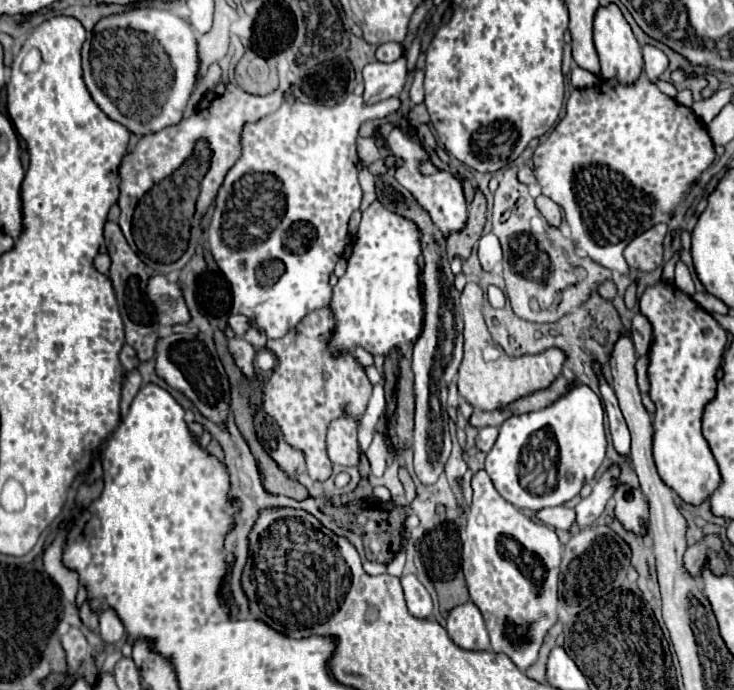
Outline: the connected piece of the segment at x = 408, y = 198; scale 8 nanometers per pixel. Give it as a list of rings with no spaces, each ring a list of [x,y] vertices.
[[[383,170],[379,178],[375,178],[375,194],[377,200],[391,212],[399,212],[413,220],[413,224],[421,232],[421,254],[425,258],[421,270],[421,292],[423,292],[423,332],[413,346],[413,372],[415,372],[415,438],[413,438],[413,466],[421,484],[435,484],[443,474],[443,466],[451,454],[451,436],[449,436],[449,416],[447,416],[447,388],[453,382],[457,368],[463,358],[463,318],[459,306],[459,292],[453,286],[453,272],[449,268],[447,256],[447,238],[431,224],[431,218],[419,204],[411,192],[407,192],[401,184],[395,184],[395,176],[389,170]]]

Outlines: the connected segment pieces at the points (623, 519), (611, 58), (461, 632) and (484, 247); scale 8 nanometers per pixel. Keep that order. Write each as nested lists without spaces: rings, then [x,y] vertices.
[[[617,486],[613,498],[617,500],[615,518],[623,524],[623,528],[637,536],[645,536],[649,524],[649,504],[643,492],[629,486]]]
[[[607,4],[607,6],[599,6],[595,12],[595,24],[593,24],[593,38],[595,38],[595,48],[601,60],[601,76],[603,80],[611,82],[611,84],[631,84],[639,78],[639,74],[643,72],[643,54],[641,54],[641,46],[631,30],[631,26],[627,24],[625,16],[621,14],[617,4]]]
[[[467,602],[453,608],[447,616],[447,634],[463,650],[489,650],[489,636],[483,616],[475,604]]]
[[[495,234],[481,236],[481,240],[479,240],[479,260],[481,260],[481,266],[487,272],[491,272],[495,268],[495,264],[501,260],[501,244]]]

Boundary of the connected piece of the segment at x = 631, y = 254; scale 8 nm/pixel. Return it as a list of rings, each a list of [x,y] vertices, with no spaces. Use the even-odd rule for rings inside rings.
[[[655,224],[625,248],[625,260],[631,268],[651,272],[663,264],[663,238],[667,234],[667,224]]]

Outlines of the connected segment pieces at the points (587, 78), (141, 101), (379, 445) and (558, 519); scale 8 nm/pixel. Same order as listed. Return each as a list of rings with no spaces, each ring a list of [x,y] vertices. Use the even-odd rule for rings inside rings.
[[[573,66],[573,70],[571,70],[571,84],[575,88],[589,88],[589,86],[595,86],[597,82],[599,82],[599,78],[595,74],[591,74],[591,72],[587,72],[587,70],[579,68],[579,66]]]
[[[133,8],[123,14],[101,18],[93,28],[93,38],[89,48],[83,46],[81,56],[83,56],[83,78],[93,100],[109,118],[127,126],[135,136],[147,136],[159,132],[181,120],[199,70],[195,30],[179,16],[159,8]]]
[[[375,432],[373,442],[369,446],[369,450],[365,452],[369,462],[371,462],[371,472],[375,476],[383,476],[385,468],[387,468],[387,456],[389,456],[389,446],[387,446],[387,436],[383,432]]]
[[[569,506],[545,508],[537,512],[537,518],[555,530],[569,530],[575,524],[575,510]]]

